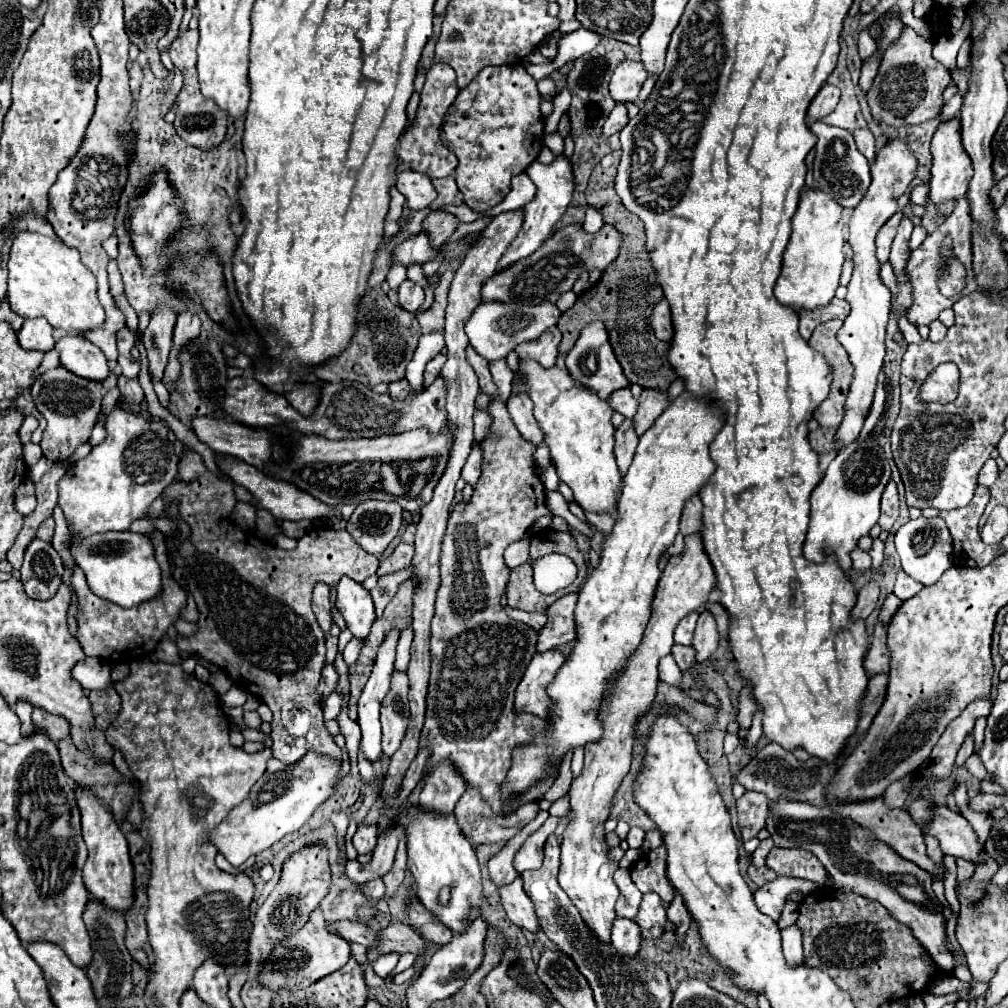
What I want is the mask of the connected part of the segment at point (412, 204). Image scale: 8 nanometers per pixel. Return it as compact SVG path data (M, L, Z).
M412 170L400 172L396 180L396 188L400 194L406 196L410 210L424 210L436 198L432 180L420 172L412 172Z

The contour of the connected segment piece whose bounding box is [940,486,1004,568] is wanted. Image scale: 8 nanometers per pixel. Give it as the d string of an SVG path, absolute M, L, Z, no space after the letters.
M978 486L968 506L940 512L952 534L954 564L980 568L980 566L988 566L996 556L1004 554L1004 550L996 550L996 546L984 544L978 534L978 520L988 500L990 500L990 490L986 486Z

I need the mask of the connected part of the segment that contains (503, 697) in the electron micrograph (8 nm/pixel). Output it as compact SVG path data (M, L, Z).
M500 396L494 404L490 404L490 414L494 418L494 424L492 436L484 442L482 476L478 480L472 500L468 504L460 502L454 506L442 540L440 588L436 594L436 614L432 620L430 640L432 676L428 686L428 710L420 736L420 748L432 750L426 772L430 772L430 768L444 760L450 760L464 776L468 786L478 788L484 800L492 806L492 810L502 816L502 812L506 810L500 804L500 784L506 780L514 748L534 740L546 730L546 720L532 714L514 714L514 690L520 678L524 676L524 670L530 664L532 656L536 654L538 630L508 618L500 606L500 596L510 576L510 570L504 564L504 550L512 542L522 540L528 528L540 516L552 514L546 508L546 492L532 460L532 452L536 450L536 446L526 442L514 428L514 422L512 418L508 418Z

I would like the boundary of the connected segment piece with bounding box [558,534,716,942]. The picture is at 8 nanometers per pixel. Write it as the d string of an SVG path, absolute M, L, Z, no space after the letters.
M700 534L686 536L684 552L680 556L672 556L662 572L652 604L652 616L644 630L642 642L628 660L628 668L624 676L614 684L614 692L610 692L610 696L606 698L606 704L600 714L604 722L604 736L600 742L586 744L588 748L584 748L582 774L570 786L572 818L562 838L562 866L558 880L564 892L572 898L572 902L580 910L584 922L602 942L610 942L610 928L616 918L614 904L618 900L618 888L612 878L618 868L618 860L608 858L604 822L610 816L616 790L630 770L636 720L644 710L648 710L650 702L656 696L656 686L660 682L658 662L660 658L670 654L670 648L674 644L672 634L676 624L688 612L698 610L708 602L714 582L716 582L714 568L708 562L708 556L704 554Z

